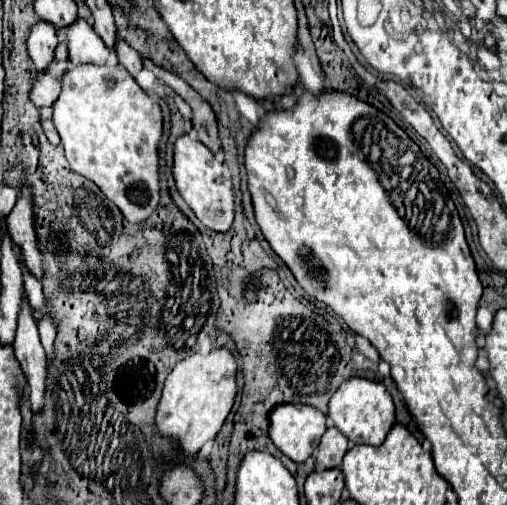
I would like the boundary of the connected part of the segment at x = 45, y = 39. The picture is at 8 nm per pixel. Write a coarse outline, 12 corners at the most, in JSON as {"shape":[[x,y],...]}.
{"shape":[[49,22],[31,28],[27,50],[37,72],[51,64],[59,40]]}

